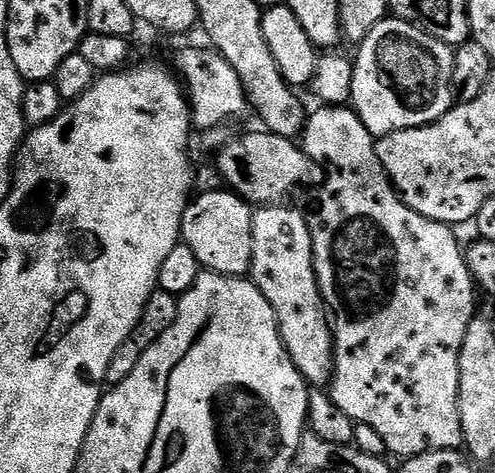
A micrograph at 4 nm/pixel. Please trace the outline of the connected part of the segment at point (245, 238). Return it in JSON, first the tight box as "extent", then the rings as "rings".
{"extent":[181,191,253,277],"rings":[[[232,191],[194,196],[181,220],[181,241],[199,259],[202,270],[245,277],[253,268],[253,214],[249,202]]]}

